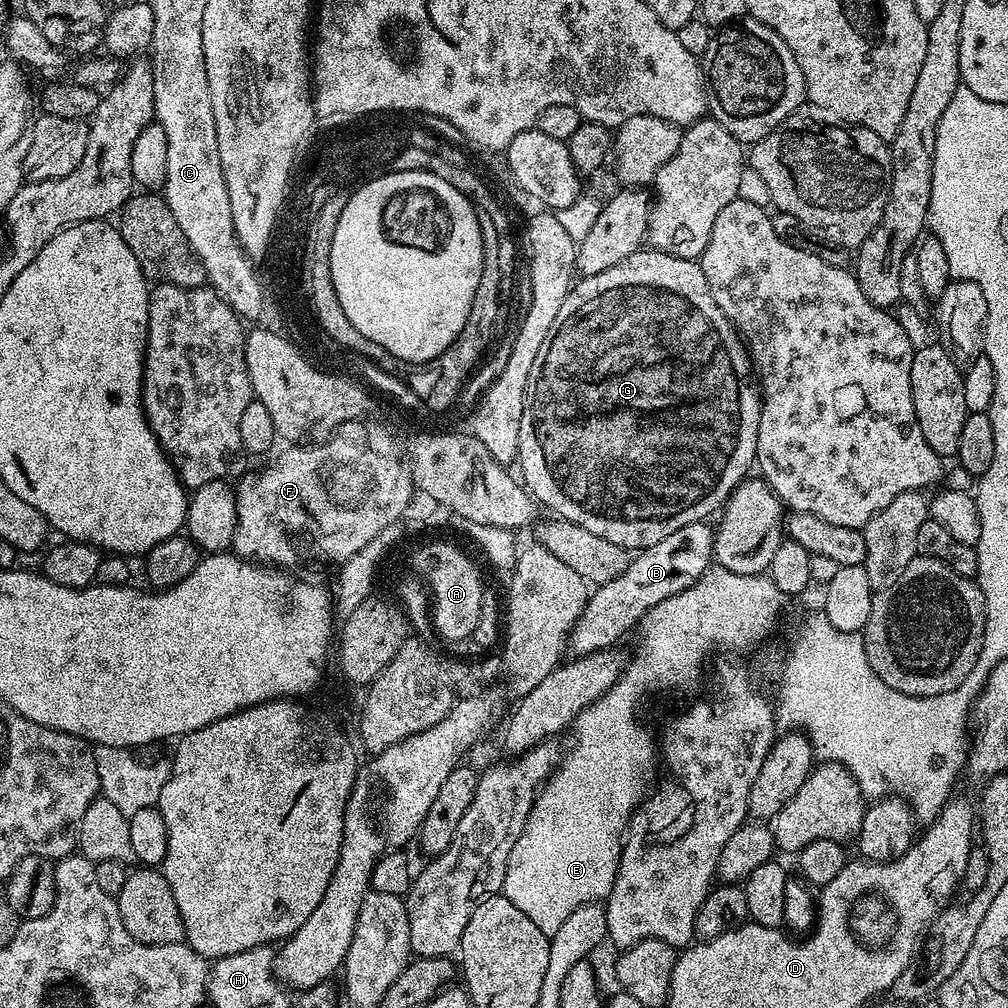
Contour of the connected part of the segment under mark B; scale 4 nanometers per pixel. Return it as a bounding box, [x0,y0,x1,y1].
[567,522,713,657]

